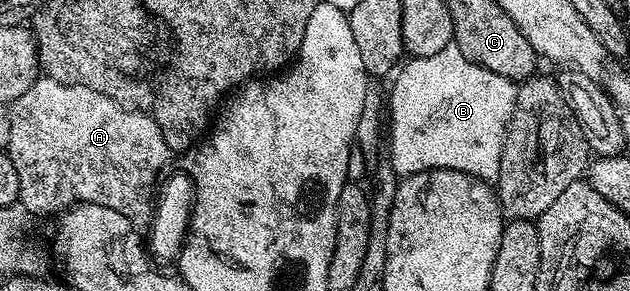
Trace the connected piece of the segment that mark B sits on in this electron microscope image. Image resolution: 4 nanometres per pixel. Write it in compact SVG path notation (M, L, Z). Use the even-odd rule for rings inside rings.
M454 47L437 51L437 55L411 57L408 62L407 66L404 64L394 74L395 86L391 89L391 95L389 91L389 164L399 175L427 173L433 169L458 169L460 173L474 175L476 180L485 183L496 182L505 136L516 103L516 84L497 75L496 72L487 71L480 65L466 60L465 55L461 55L461 51Z

